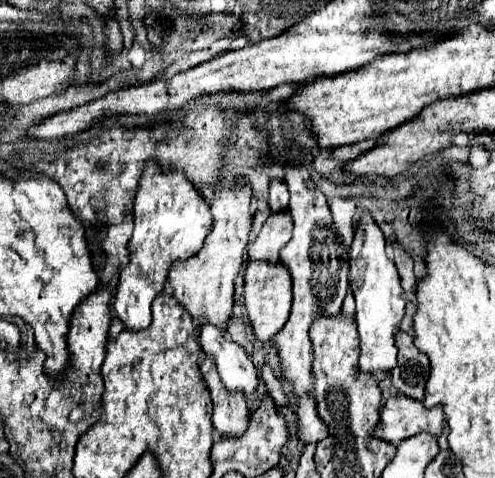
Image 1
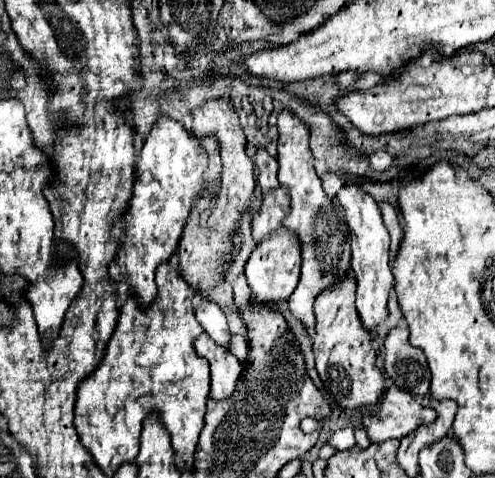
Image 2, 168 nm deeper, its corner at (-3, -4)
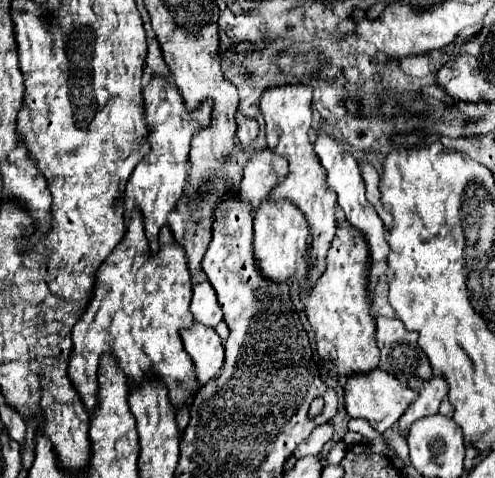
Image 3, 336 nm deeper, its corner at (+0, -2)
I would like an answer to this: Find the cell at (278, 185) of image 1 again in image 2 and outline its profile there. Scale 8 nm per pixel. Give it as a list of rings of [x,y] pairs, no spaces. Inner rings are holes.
[[[259,147],[255,151],[255,167],[257,167],[257,181],[261,185],[261,189],[267,193],[269,189],[277,189],[279,181],[277,181],[277,161],[275,157],[271,157],[263,147]]]

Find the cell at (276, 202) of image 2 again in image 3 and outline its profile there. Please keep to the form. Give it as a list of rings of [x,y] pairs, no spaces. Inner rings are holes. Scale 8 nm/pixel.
[[[264,149],[250,153],[250,163],[244,169],[240,183],[240,199],[252,207],[252,211],[264,203],[270,191],[286,177],[288,163],[284,157]]]

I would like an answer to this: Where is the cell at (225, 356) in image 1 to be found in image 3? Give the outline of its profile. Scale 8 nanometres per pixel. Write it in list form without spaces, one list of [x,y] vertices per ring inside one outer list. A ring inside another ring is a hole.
[[[208,281],[194,285],[194,295],[190,303],[190,311],[194,315],[194,321],[204,323],[206,327],[214,327],[222,321],[222,309],[216,299],[216,291]]]

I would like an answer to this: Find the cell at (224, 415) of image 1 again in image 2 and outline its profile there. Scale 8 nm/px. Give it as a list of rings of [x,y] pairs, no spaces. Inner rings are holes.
[[[201,333],[195,339],[195,353],[209,361],[211,367],[211,397],[221,401],[229,397],[237,385],[237,379],[241,377],[243,365],[241,361],[227,353],[225,347],[217,345],[207,333]]]

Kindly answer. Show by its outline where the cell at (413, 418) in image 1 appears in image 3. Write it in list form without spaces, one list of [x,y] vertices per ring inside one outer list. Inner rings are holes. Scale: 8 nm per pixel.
[[[374,369],[364,375],[354,375],[346,383],[346,411],[350,417],[362,417],[368,419],[370,425],[382,435],[384,431],[392,429],[392,425],[404,415],[404,411],[410,407],[410,403],[418,397],[416,391],[410,387],[404,387],[396,377],[388,375],[386,371]]]

